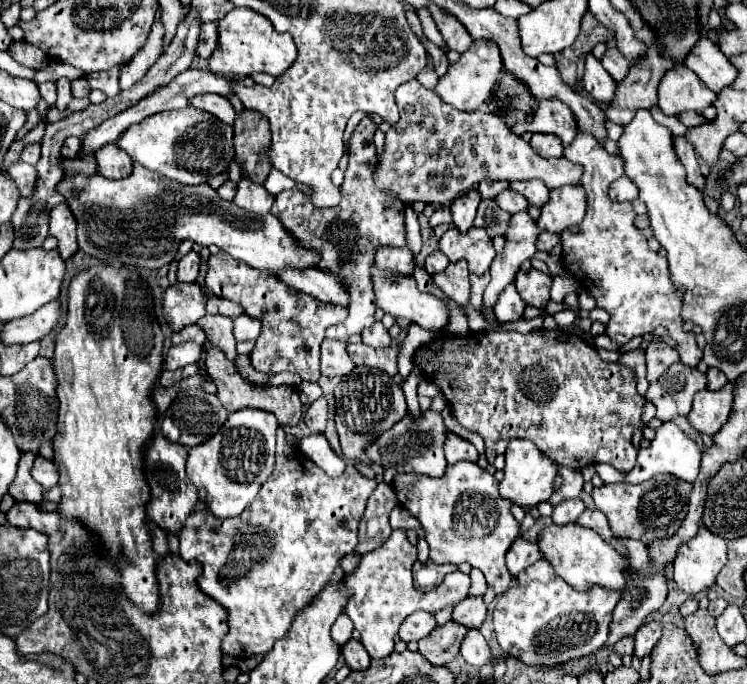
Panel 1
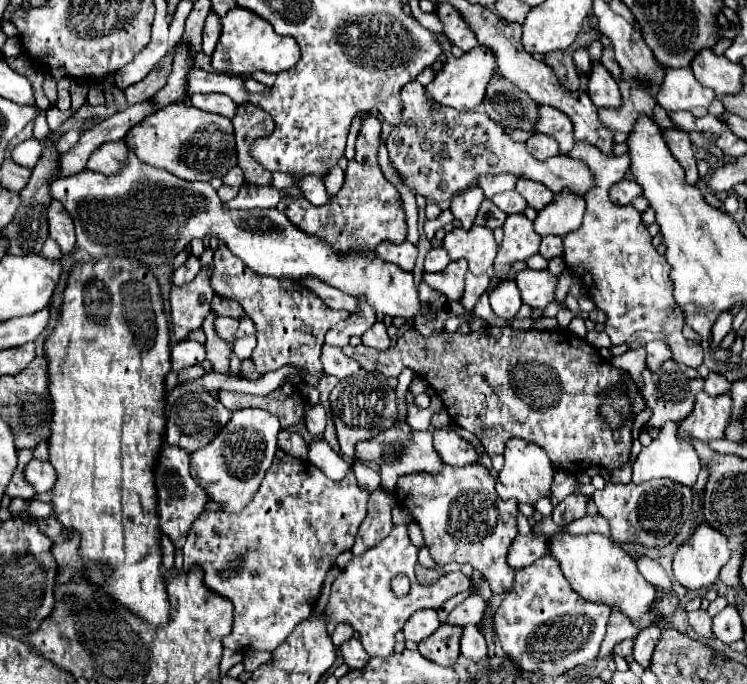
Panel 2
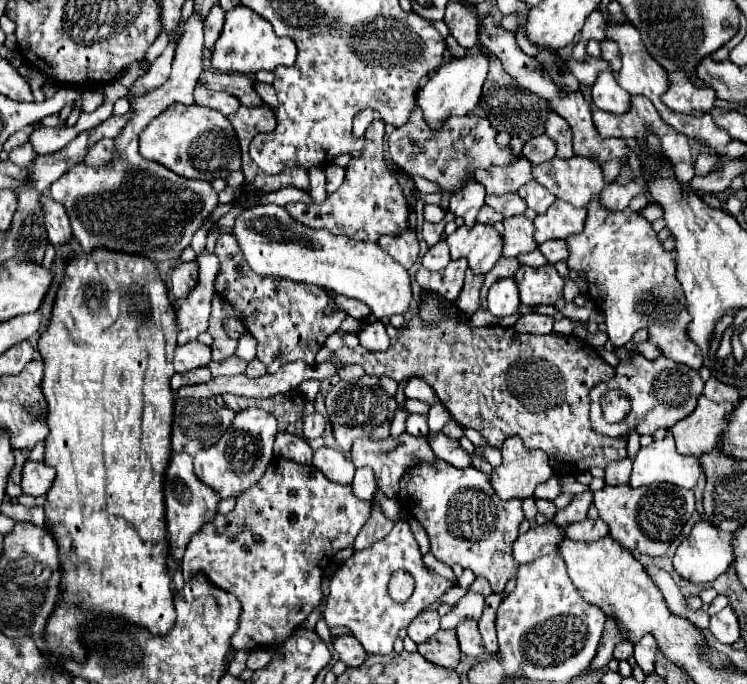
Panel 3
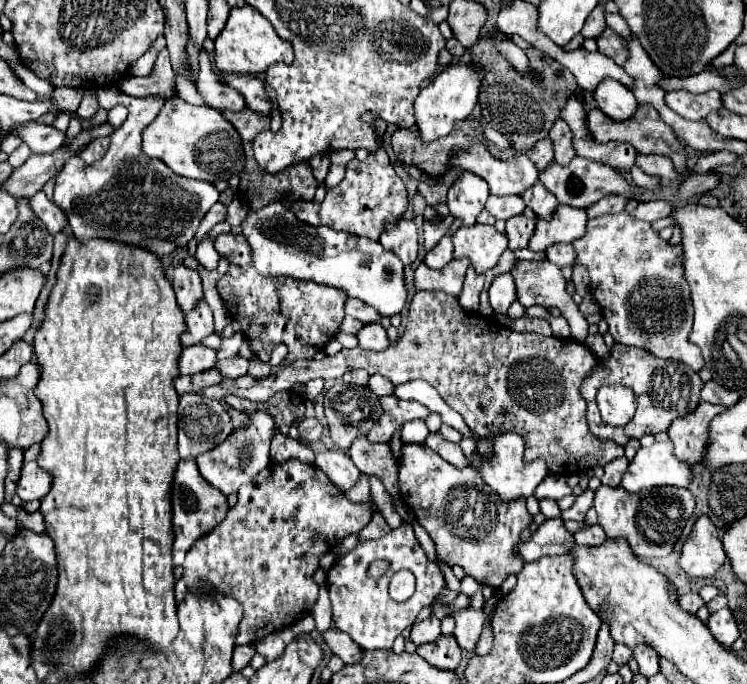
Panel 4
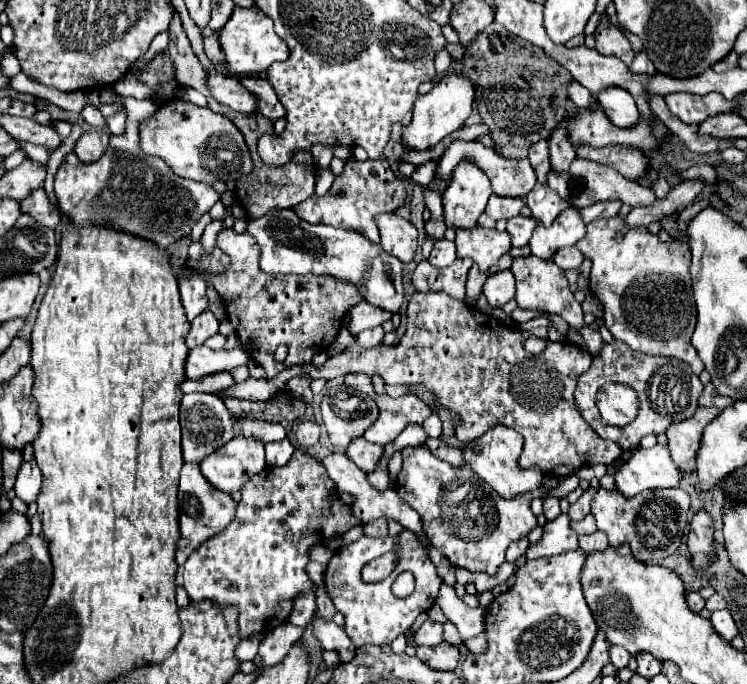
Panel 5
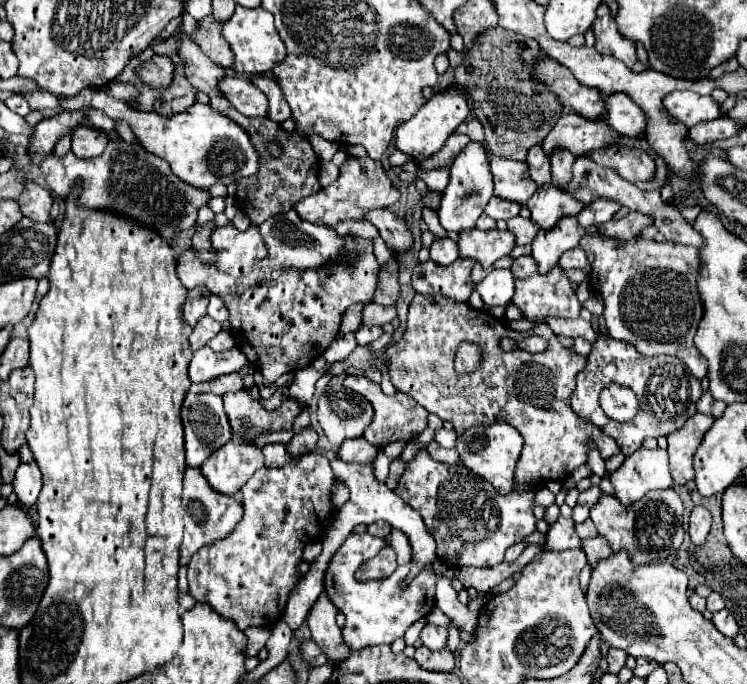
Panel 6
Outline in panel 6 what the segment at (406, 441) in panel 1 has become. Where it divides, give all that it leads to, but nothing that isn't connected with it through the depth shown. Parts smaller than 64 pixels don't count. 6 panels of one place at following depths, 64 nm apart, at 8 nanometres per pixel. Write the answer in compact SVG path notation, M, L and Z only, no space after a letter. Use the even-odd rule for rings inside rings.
M352 438L352 440L344 442L344 446L340 446L340 450L338 450L340 460L344 460L344 462L360 462L360 464L374 462L376 454L378 454L378 448L368 444L364 438Z

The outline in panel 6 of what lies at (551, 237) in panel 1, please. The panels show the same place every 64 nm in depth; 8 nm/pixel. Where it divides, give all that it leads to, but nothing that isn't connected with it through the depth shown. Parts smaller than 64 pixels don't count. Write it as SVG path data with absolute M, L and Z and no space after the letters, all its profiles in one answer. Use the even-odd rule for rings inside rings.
M578 246L576 250L568 250L562 258L560 258L560 266L564 270L568 268L588 268L588 256L586 252Z

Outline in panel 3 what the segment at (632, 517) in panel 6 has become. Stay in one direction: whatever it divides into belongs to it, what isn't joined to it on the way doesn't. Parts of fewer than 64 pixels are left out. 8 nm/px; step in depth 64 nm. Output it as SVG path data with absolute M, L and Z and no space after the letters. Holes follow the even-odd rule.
M652 484L644 488L604 486L594 492L594 506L608 524L608 534L622 542L624 548L646 556L664 556L694 512L694 492L672 484Z

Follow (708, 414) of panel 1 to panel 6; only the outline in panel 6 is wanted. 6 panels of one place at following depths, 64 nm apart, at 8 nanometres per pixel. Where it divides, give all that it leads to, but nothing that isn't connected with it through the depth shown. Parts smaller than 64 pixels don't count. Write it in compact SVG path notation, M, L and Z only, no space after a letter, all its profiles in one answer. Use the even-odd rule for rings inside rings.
M696 414L688 420L688 424L684 424L684 430L676 430L674 434L668 434L668 456L670 456L670 470L674 480L670 488L684 486L694 478L692 456L712 424L714 418L710 418L708 414Z

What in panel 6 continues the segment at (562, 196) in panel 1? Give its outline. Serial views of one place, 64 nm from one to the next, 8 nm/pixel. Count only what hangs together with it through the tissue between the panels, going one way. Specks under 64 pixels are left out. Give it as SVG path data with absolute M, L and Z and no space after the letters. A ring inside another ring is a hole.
M560 218L560 222L552 230L540 230L536 240L532 242L532 256L538 264L540 274L548 274L548 270L558 266L558 260L564 252L576 248L586 230L578 224L576 218Z

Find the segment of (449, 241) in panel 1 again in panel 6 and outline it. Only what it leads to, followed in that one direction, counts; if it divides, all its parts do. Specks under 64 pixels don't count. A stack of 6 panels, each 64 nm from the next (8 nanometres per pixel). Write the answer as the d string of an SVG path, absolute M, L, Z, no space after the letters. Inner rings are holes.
M472 228L468 232L460 232L458 248L460 258L472 258L480 262L484 268L490 268L498 258L508 256L512 248L516 246L516 238L510 230L488 230L482 232L478 228Z

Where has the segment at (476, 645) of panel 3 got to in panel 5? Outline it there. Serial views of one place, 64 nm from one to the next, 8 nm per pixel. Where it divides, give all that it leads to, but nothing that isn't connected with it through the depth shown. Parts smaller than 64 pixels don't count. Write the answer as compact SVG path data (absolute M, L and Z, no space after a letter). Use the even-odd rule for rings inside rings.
M442 584L436 604L442 608L444 616L458 628L462 640L474 638L484 630L484 612L478 608L468 608L454 592L452 586Z

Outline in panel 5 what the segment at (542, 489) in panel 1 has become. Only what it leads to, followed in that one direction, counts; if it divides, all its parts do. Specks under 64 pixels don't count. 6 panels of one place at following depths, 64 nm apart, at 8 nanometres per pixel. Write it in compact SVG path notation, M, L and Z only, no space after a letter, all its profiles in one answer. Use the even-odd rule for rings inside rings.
M494 426L488 430L488 434L484 438L486 440L482 440L482 444L464 444L462 456L464 456L464 462L484 482L488 482L502 498L514 498L516 494L538 490L542 486L544 474L540 470L536 470L536 466L532 466L530 470L522 470L518 466L518 458L520 458L520 450L522 450L522 438L516 430L506 428L506 426Z

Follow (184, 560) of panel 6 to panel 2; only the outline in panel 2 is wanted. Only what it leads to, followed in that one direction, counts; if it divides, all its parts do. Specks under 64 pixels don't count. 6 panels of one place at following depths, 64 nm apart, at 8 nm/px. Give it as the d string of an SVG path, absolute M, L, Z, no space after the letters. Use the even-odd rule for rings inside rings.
M162 446L158 466L156 466L156 490L158 490L158 516L162 532L172 540L174 548L184 546L186 534L192 528L192 522L204 512L206 502L210 500L204 494L204 488L190 474L190 454L176 446Z

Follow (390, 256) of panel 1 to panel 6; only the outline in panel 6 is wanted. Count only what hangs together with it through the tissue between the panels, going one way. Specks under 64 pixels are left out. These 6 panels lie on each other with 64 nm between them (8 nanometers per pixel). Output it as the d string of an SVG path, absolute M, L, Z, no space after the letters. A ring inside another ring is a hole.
M372 210L372 214L368 214L368 220L380 230L384 242L388 248L392 248L394 254L400 256L412 246L412 234L406 228L404 220L390 210Z

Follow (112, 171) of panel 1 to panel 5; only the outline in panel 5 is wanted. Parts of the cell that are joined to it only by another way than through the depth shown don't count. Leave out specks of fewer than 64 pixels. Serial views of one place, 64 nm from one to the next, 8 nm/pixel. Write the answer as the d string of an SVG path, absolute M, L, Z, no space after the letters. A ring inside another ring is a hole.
M96 128L96 130L84 132L78 138L74 146L74 154L82 162L96 162L104 154L106 148L108 148L108 134L104 132L104 128Z

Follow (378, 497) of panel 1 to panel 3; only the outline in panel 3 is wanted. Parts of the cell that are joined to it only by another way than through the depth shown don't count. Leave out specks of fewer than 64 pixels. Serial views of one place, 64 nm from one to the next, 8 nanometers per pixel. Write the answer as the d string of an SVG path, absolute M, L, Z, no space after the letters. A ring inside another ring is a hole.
M372 504L372 516L368 518L368 522L364 524L364 528L360 530L360 534L354 540L354 548L356 550L364 550L368 546L372 546L374 542L382 540L384 536L390 534L392 530L392 522L380 512L380 508L376 504Z

